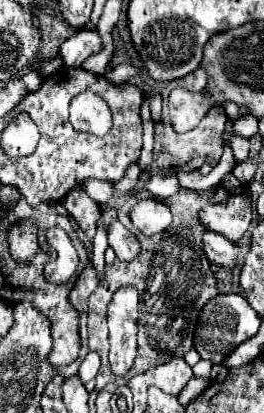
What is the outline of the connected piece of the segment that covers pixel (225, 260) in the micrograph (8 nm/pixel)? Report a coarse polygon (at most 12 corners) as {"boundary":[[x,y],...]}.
{"boundary":[[204,232],[202,250],[212,264],[234,266],[240,248]]}

